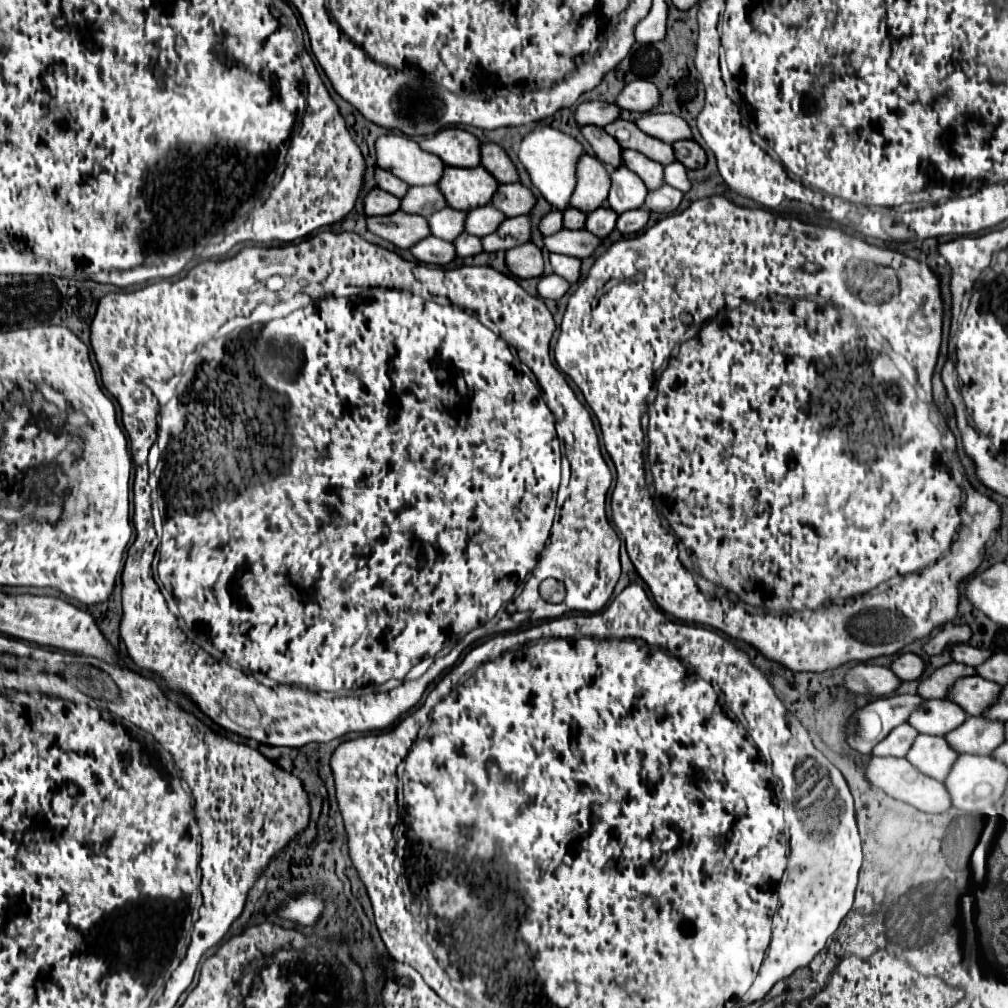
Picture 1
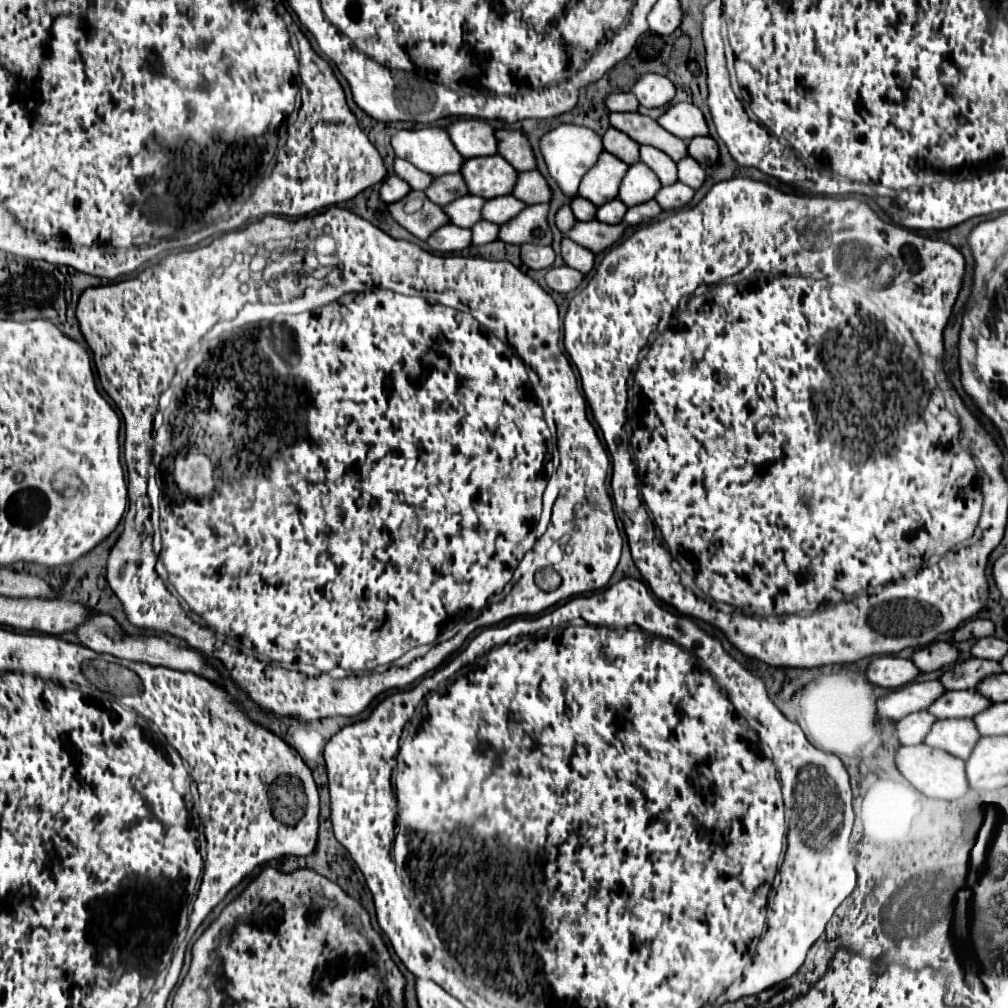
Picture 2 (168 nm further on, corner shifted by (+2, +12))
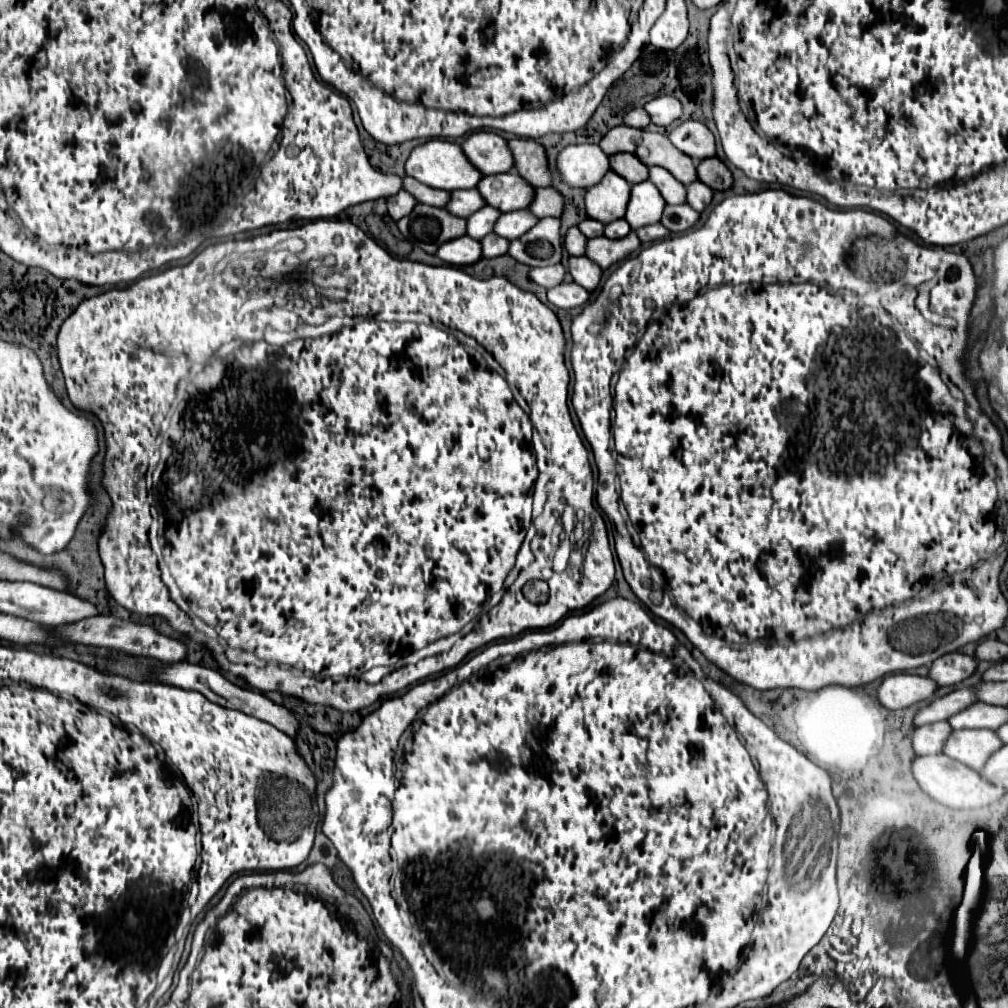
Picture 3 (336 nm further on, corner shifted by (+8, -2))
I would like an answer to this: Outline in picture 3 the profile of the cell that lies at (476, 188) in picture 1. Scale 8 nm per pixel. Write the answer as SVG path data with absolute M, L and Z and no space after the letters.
M513 173L487 175L479 181L477 189L491 207L501 209L503 213L527 209L535 191L535 187L531 187L521 175Z

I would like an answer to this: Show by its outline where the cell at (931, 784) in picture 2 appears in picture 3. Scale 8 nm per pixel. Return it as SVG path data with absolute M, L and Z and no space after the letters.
M933 753L933 755L917 755L913 761L913 775L919 783L919 787L929 793L935 801L951 807L951 809L977 809L985 807L997 799L1001 799L1007 791L1001 787L993 787L987 779L981 779L979 771L965 767L963 763L957 763L955 759L949 759L943 753Z

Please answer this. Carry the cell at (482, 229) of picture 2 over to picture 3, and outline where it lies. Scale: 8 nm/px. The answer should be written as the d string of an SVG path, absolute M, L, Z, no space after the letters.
M489 233L485 239L481 239L481 245L483 245L483 257L491 259L491 257L501 257L509 251L509 239L503 239L495 233Z

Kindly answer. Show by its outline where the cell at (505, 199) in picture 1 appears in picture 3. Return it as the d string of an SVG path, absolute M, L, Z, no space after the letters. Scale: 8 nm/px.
M553 187L535 189L535 199L533 199L529 209L539 219L543 219L543 217L561 217L561 213L563 213L563 195Z

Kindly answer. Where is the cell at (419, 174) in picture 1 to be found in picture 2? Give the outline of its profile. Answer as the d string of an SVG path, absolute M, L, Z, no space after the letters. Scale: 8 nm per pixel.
M423 127L423 129L401 129L393 135L391 147L397 157L411 161L417 169L431 173L431 175L445 175L445 173L457 173L461 169L463 157L457 153L453 143L447 139L449 135L439 127Z

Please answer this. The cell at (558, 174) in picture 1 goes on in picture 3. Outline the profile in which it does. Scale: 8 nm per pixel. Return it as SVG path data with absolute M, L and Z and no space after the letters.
M569 145L557 157L561 177L573 187L593 187L611 169L599 145Z

